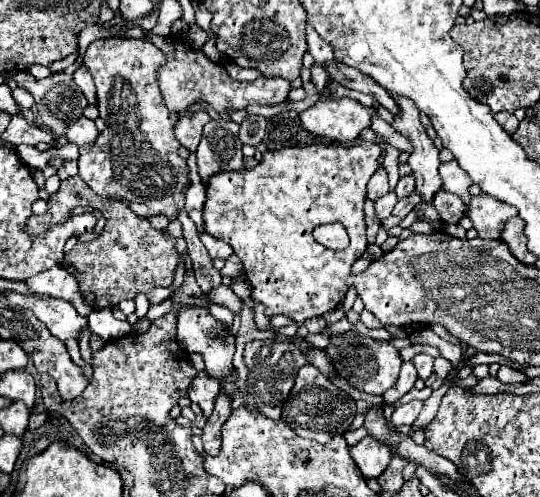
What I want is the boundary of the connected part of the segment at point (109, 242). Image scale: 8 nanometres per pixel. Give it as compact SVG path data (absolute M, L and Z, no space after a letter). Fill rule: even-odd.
M79 175L71 177L71 201L65 201L63 191L51 195L47 201L47 213L33 215L27 221L29 235L41 235L51 225L67 221L71 211L79 205L99 209L105 217L103 233L93 241L77 243L71 251L65 253L61 263L61 267L65 267L77 279L85 303L93 305L93 309L115 307L123 299L135 299L137 293L147 293L153 287L173 285L173 273L181 261L175 249L175 237L153 229L145 217L135 217L135 213L131 213L127 205L115 199L99 197Z

